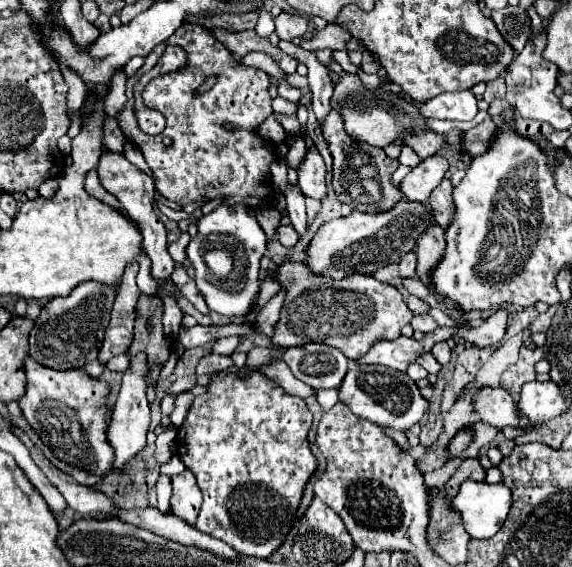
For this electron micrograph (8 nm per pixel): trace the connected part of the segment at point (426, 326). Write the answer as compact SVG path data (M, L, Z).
M421 314L421 316L413 316L411 326L413 326L415 332L423 332L423 334L427 334L427 332L431 332L431 330L437 328L437 322L435 322L429 314Z

